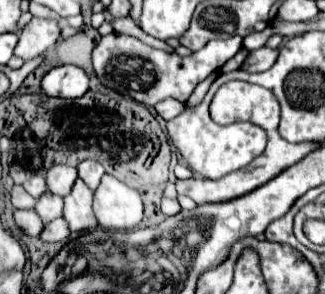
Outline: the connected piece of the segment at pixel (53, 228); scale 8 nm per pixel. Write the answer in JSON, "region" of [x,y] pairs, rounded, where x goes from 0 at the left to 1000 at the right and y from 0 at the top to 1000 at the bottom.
{"region":[[[182,738],[182,745],[169,745],[169,752],[157,752],[157,759],[145,759],[138,772],[132,772],[132,786],[126,786],[126,813],[132,820],[145,820],[145,827],[175,827],[175,820],[194,820],[194,813],[206,813],[218,793],[206,786],[206,759],[194,759],[194,738]]]}

